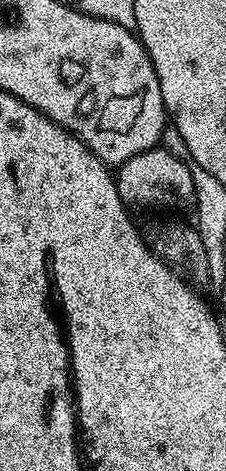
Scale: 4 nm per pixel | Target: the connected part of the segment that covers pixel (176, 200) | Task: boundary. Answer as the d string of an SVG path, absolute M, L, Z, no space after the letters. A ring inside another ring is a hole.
M157 145L119 164L114 178L124 204L132 209L157 207L160 211L180 211L183 207L191 208L196 198L192 167L184 164L180 158L179 154Z

